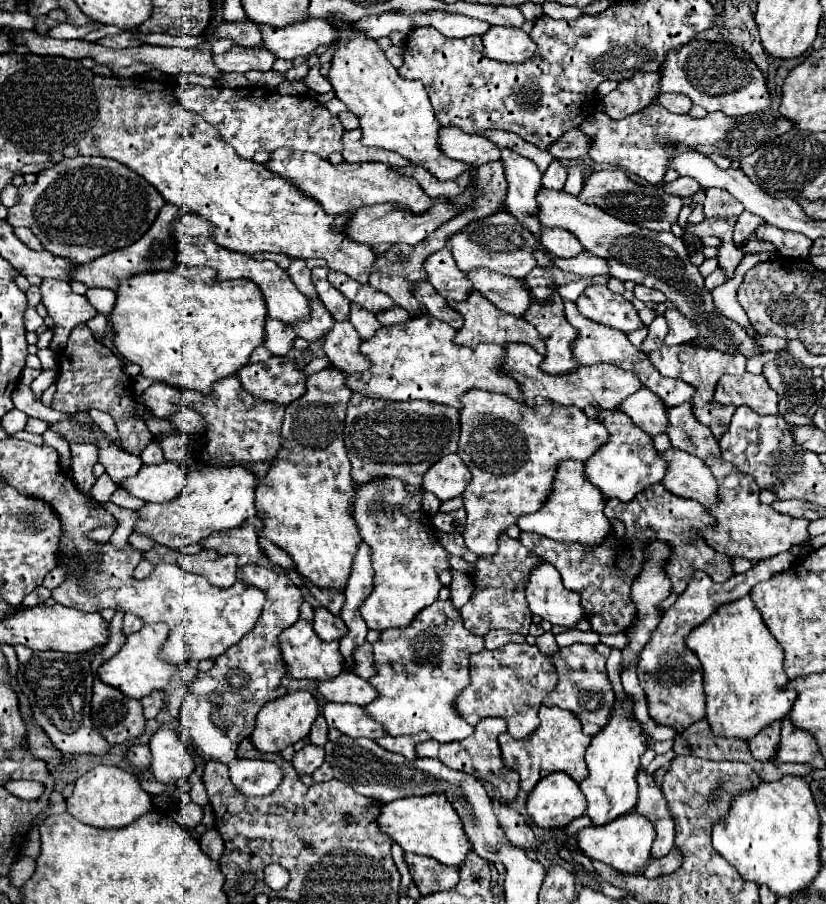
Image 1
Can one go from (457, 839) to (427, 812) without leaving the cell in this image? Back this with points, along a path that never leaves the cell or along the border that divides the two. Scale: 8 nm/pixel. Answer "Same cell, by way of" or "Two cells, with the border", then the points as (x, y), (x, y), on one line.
Same cell, by way of (440, 826)

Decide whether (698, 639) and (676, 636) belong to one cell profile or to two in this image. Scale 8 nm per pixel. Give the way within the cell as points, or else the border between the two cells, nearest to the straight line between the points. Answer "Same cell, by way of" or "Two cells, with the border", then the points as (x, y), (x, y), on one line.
Two cells, with the border (705, 694), (701, 663), (698, 656), (691, 649), (688, 649), (686, 637), (696, 627), (705, 623), (720, 605), (737, 601)

